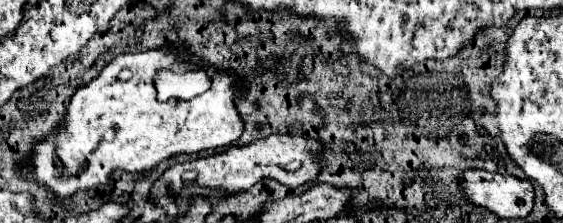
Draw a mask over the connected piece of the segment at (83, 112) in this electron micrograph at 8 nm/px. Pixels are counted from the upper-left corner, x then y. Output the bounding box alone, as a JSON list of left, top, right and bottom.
[16,51,244,199]

